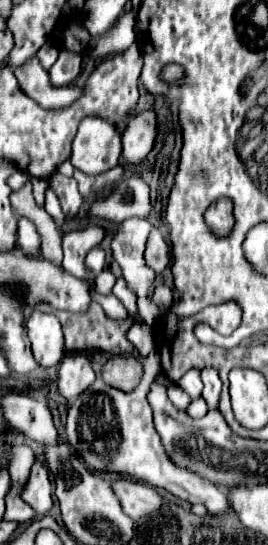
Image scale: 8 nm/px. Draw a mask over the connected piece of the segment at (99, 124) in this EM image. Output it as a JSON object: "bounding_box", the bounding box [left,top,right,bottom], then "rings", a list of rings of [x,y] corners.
{"bounding_box":[72,117,120,175],"rings":[[[84,117],[72,143],[72,165],[84,173],[96,175],[118,165],[120,133],[106,119]]]}

